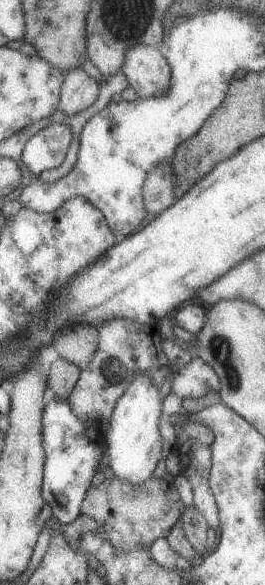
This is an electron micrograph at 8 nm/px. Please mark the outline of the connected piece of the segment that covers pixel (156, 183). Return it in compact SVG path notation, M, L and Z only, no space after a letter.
M157 164L145 174L141 197L149 218L158 216L175 203L173 173L168 164Z

